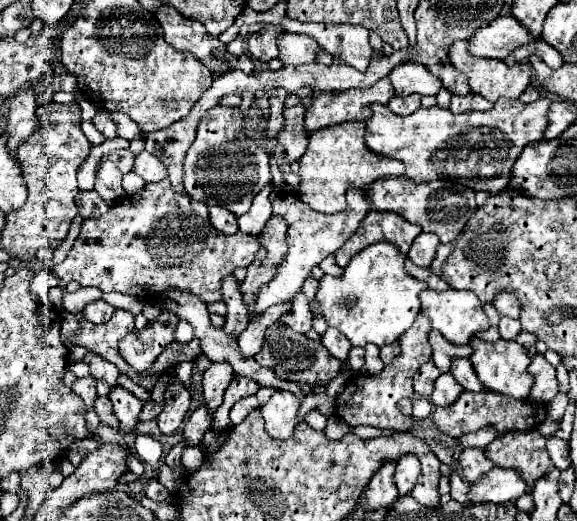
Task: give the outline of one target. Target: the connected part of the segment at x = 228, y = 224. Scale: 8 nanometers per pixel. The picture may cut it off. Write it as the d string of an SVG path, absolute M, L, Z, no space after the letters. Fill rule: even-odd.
M210 207L210 223L216 231L224 235L234 235L238 231L236 217L230 211L224 211L222 207Z

